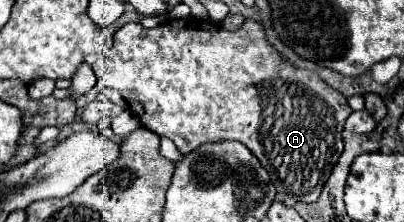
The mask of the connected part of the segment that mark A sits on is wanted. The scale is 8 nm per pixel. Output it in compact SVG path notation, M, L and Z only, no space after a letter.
M194 17L172 19L154 29L146 29L140 23L126 23L114 33L114 45L104 65L108 69L108 85L120 91L128 109L150 131L172 139L180 153L218 139L236 139L244 143L268 171L270 183L280 197L314 203L342 155L342 129L352 113L346 97L326 85L316 73L296 69L282 61L278 51L266 41L258 21L246 19L234 33L210 19Z

